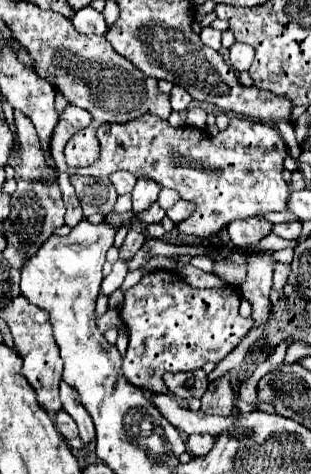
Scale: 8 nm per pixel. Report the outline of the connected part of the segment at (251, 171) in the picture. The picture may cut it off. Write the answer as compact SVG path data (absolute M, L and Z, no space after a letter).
M71 103L59 115L59 123L51 135L49 151L55 161L57 171L69 175L91 175L107 177L115 171L129 171L135 177L151 177L159 185L179 191L181 199L195 203L195 213L179 223L183 235L193 237L213 237L225 227L231 219L247 219L267 211L285 211L289 185L283 181L283 161L287 157L285 141L279 135L279 129L271 123L257 123L249 119L231 117L230 125L211 139L205 131L197 127L171 127L165 119L157 115L143 115L127 123L103 123L97 130L101 143L99 159L81 169L67 169L63 147L67 139L91 125L91 113Z

